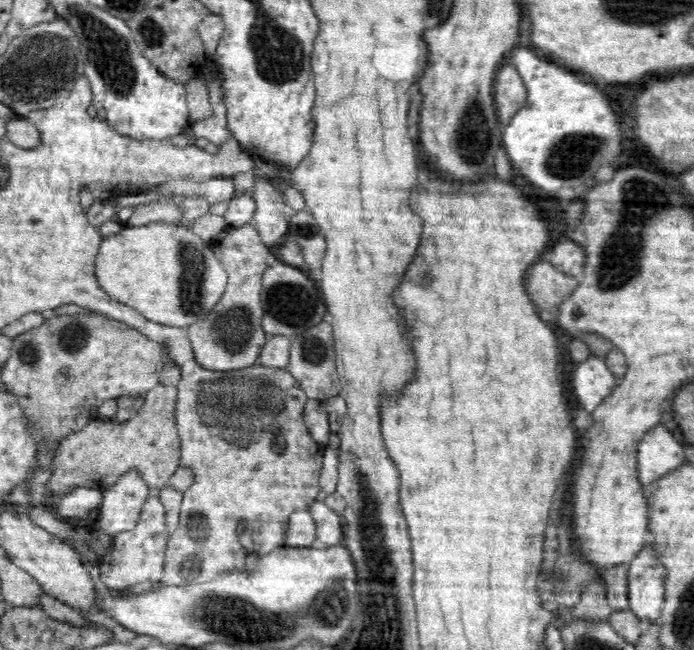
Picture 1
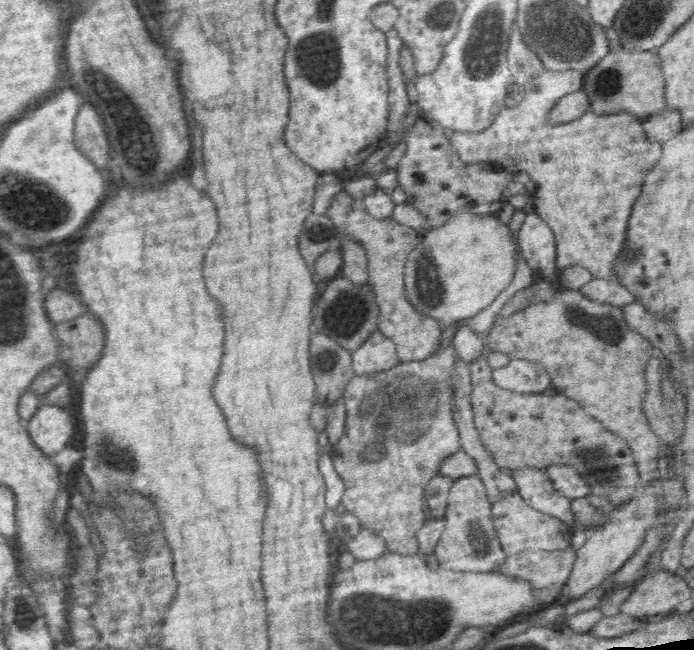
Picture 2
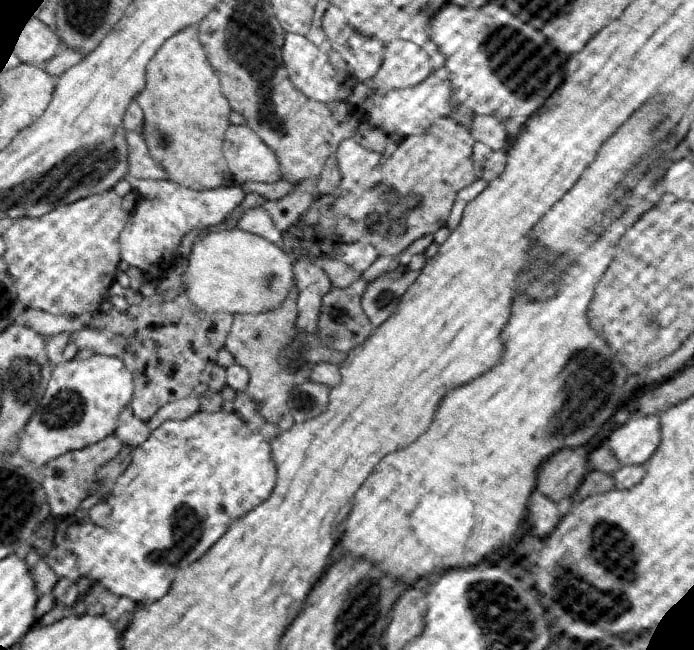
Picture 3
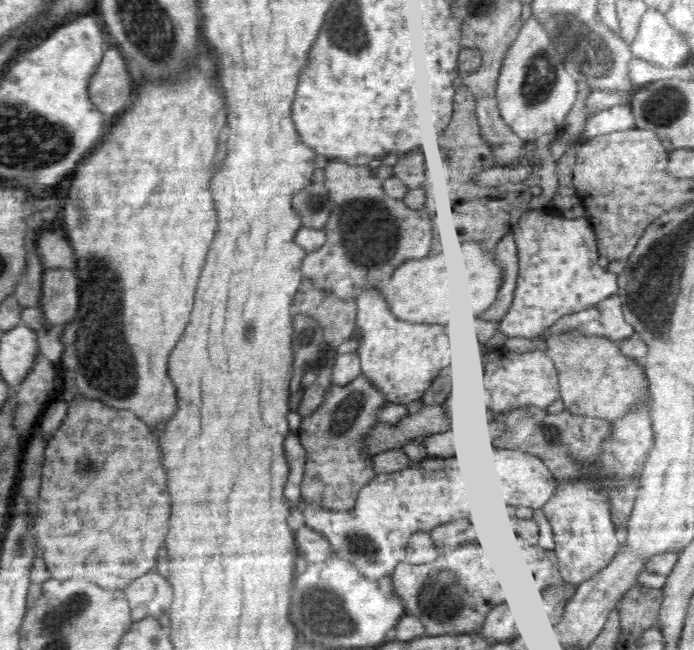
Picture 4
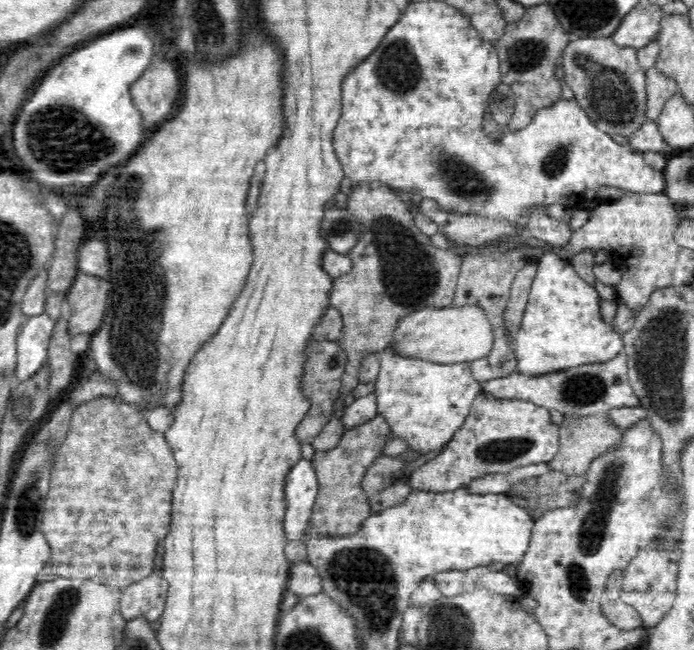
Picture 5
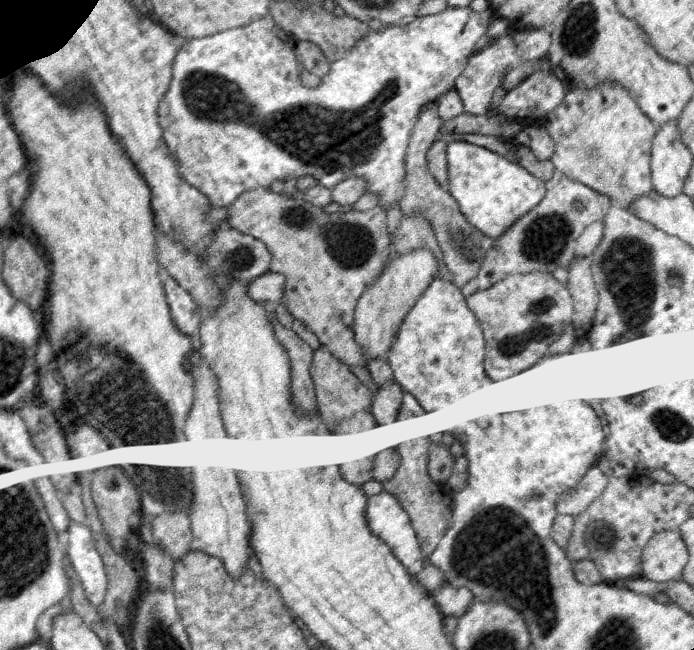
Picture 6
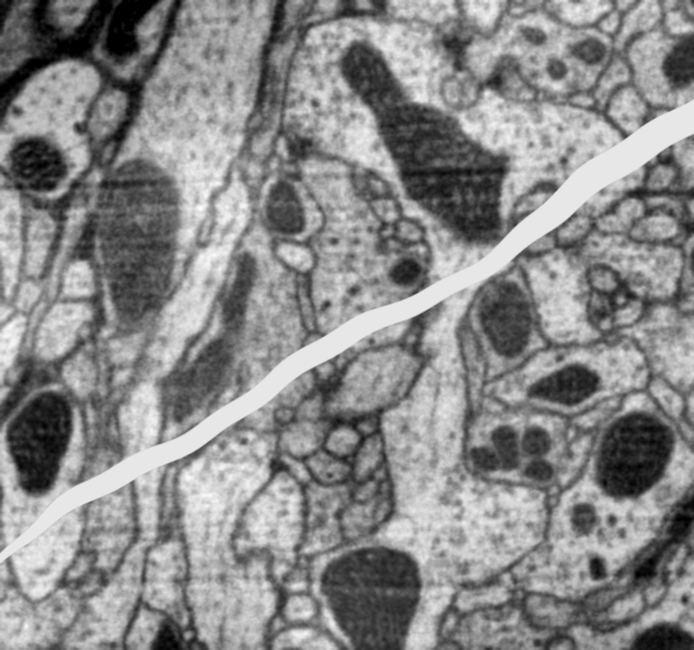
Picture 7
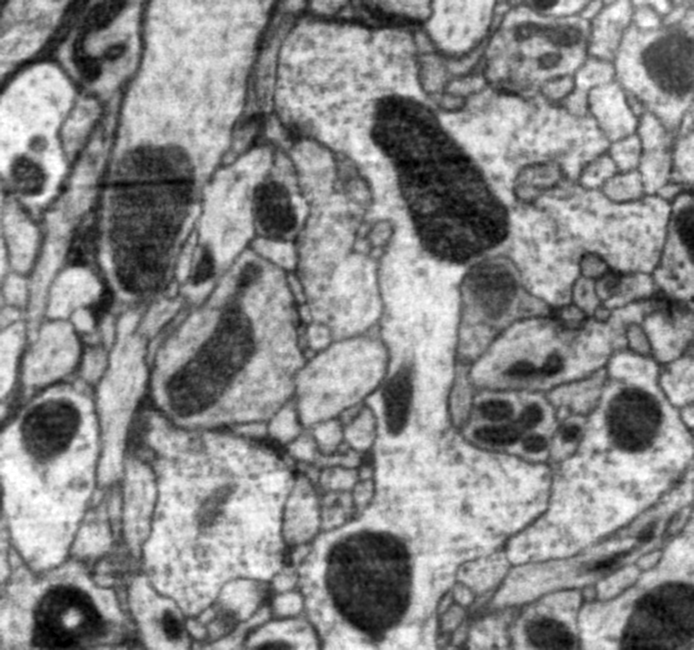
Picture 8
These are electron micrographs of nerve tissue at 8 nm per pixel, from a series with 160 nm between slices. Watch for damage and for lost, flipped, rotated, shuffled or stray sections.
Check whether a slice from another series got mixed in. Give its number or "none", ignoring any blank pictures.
none

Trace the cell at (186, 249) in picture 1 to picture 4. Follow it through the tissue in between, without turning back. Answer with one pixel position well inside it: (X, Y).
(440, 288)

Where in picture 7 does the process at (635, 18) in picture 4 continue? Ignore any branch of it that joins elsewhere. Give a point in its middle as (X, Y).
(619, 74)

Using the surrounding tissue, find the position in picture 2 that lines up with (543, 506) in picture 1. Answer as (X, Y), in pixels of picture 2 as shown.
(129, 543)

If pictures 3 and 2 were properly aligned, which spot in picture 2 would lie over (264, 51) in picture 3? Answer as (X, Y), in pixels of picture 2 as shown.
(575, 463)

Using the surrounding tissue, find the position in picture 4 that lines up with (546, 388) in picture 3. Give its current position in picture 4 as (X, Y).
(132, 350)

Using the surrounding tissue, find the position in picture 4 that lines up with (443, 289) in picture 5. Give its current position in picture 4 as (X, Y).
(410, 251)

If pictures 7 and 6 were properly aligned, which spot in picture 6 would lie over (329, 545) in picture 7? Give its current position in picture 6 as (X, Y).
(433, 544)

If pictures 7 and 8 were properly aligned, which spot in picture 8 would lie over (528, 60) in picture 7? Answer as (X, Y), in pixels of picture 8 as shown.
(519, 49)

